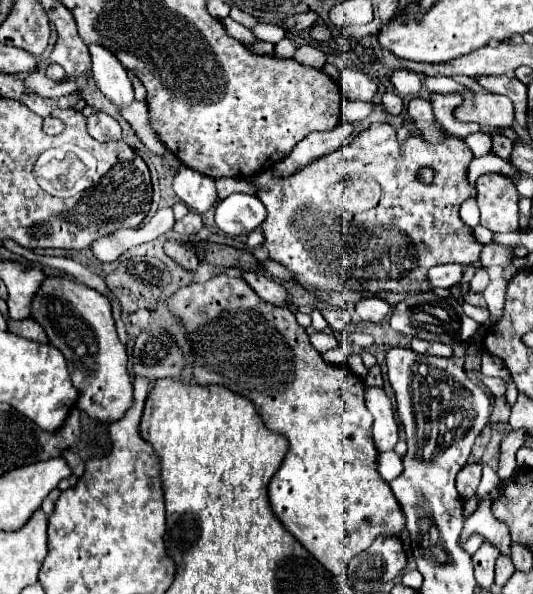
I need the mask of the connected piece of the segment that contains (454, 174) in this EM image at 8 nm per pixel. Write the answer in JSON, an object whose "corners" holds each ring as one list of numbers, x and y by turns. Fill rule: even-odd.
{"corners":[[370,124,362,130,352,142,340,146,338,150,306,164,298,172,290,176,276,176,274,168,252,176,248,182,256,188,256,196,268,210,266,220,260,224,264,234,264,246,270,254,270,260,276,260,290,268,302,286,316,286,320,290,370,290,370,292,408,292,408,290,426,290,424,276,428,268,440,264,457,262,462,265,472,265,480,260,482,244,474,238,470,226,460,220,460,204,468,198,476,196,476,188,468,182,468,166,472,162,472,150,460,138,450,136,444,144,424,144,418,136,410,136,402,146,396,140,396,130,390,124],[422,166,430,166,436,170,436,178,432,186,418,184,416,172],[362,180,372,180,370,184,378,184,376,202,370,200,370,184],[346,182,356,182,354,192],[376,232,400,232,404,240,408,240,408,252,412,252,412,272,408,276,396,276,396,280,376,280,368,284,358,284,358,270,352,268,352,260,360,260,360,244,348,244,348,240,364,240,364,236,376,236]]}

